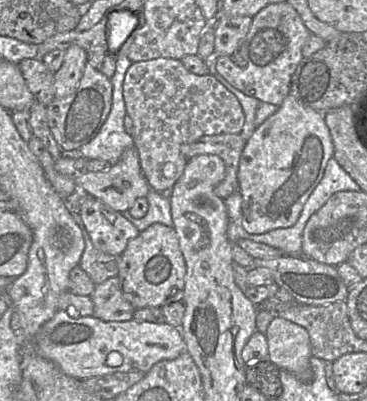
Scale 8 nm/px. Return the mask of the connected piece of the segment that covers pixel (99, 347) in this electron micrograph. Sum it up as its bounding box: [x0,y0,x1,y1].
[33,310,186,380]

